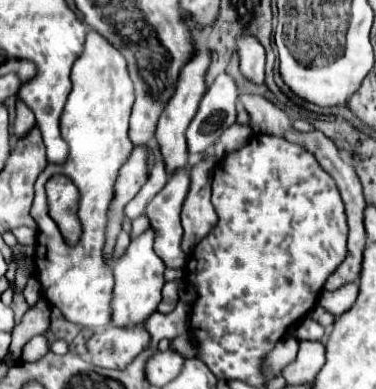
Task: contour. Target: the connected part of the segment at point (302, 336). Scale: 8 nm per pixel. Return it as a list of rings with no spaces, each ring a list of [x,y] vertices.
[[[304,316],[302,322],[298,322],[294,328],[292,328],[292,334],[298,338],[298,340],[322,340],[326,336],[326,328],[320,326],[318,322],[310,320],[308,316]]]

